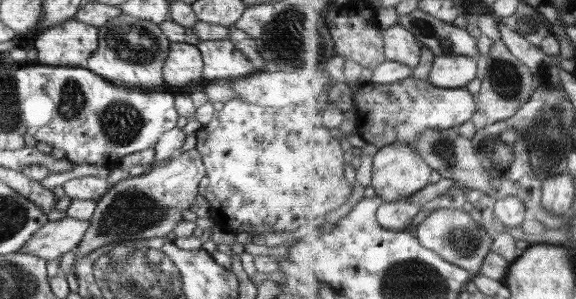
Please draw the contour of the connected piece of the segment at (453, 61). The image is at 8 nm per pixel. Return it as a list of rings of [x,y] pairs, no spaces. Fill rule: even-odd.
[[[439,55],[431,81],[445,88],[466,88],[478,77],[478,58],[470,55]]]

